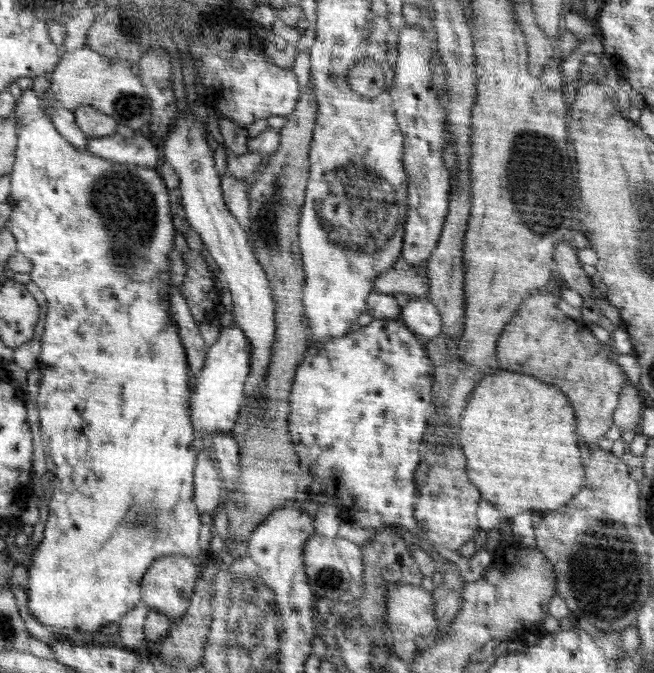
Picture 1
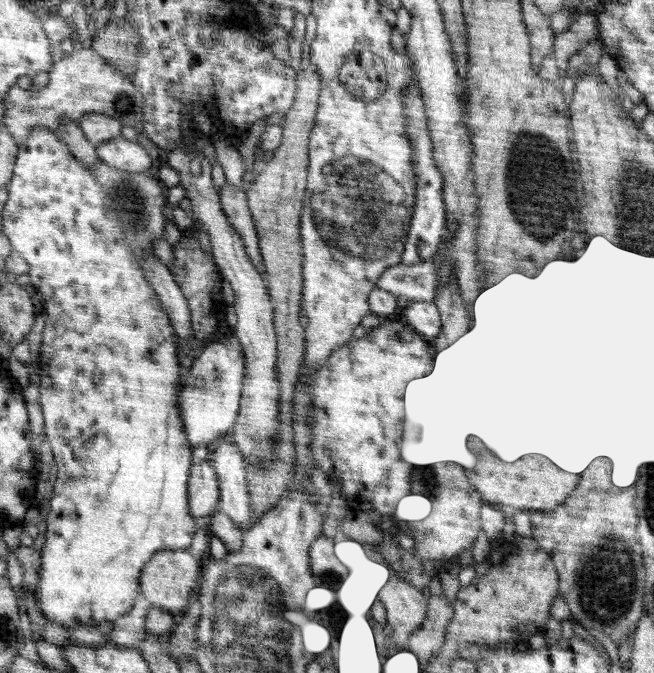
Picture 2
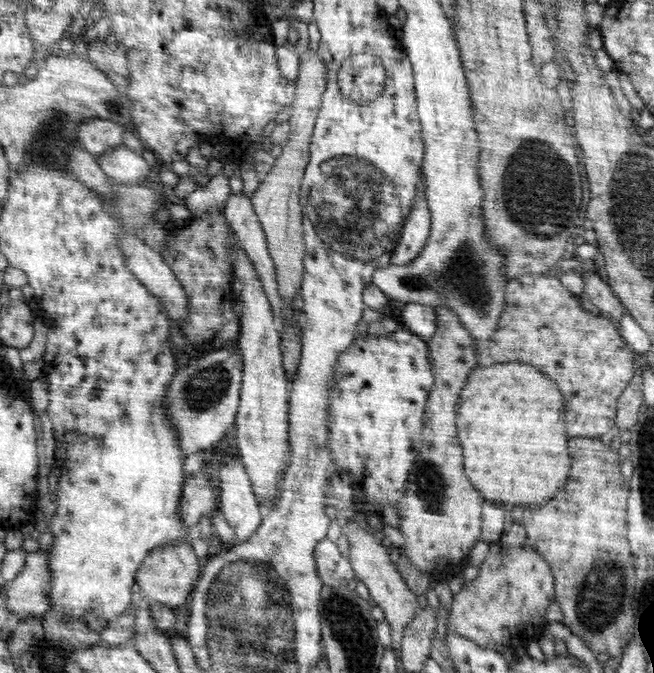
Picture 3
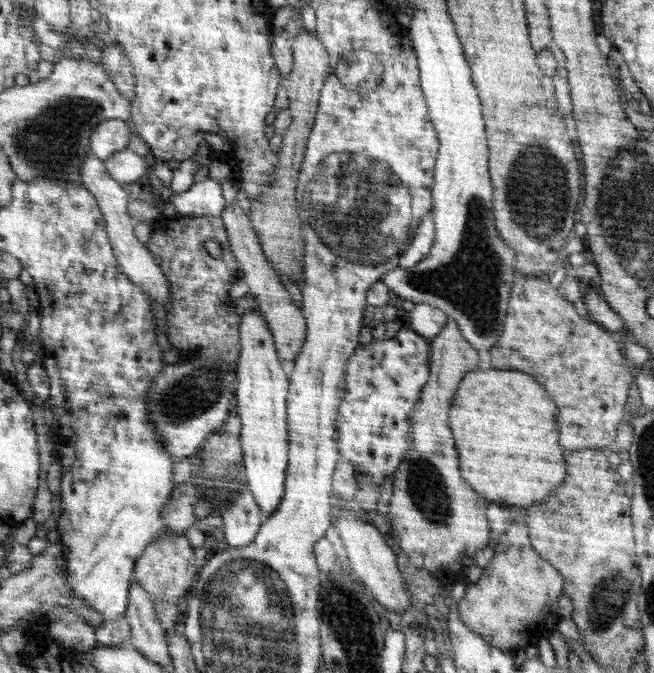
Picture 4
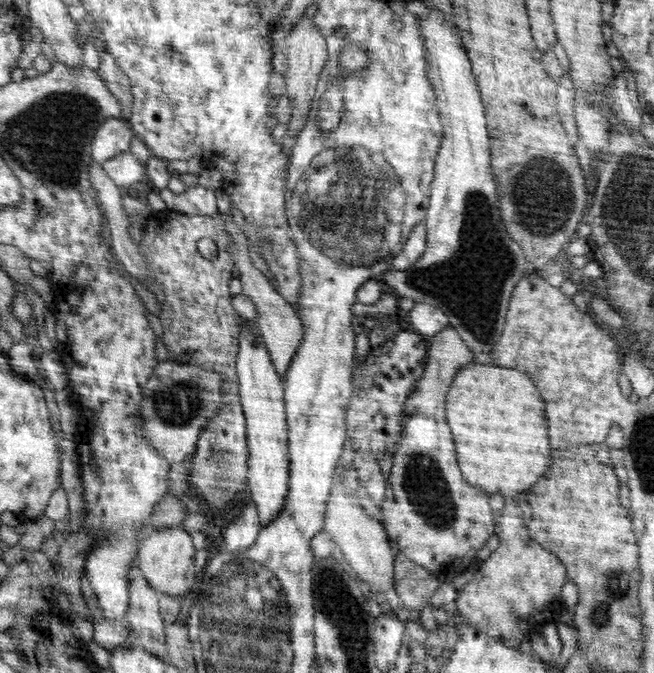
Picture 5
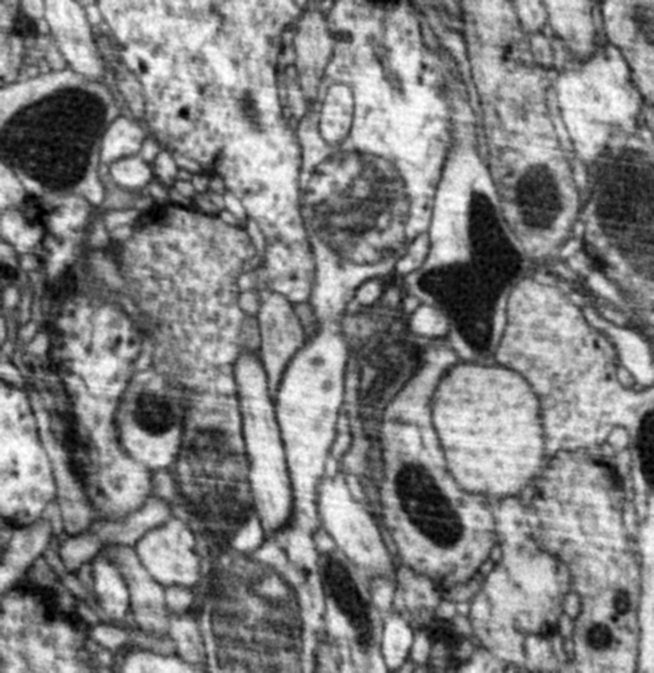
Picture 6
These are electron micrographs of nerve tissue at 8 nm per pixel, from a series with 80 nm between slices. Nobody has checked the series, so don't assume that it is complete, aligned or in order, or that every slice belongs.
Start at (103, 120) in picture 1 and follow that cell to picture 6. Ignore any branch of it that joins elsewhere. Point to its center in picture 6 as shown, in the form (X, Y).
(124, 138)

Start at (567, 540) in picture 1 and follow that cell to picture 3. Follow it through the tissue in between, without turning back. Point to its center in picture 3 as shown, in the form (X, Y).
(585, 533)

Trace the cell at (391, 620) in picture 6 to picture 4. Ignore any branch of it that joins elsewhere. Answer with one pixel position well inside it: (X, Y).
(394, 653)

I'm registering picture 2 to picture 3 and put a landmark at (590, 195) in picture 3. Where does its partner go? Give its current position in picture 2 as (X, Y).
(585, 195)

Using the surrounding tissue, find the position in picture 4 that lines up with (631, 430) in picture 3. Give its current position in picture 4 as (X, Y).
(632, 442)

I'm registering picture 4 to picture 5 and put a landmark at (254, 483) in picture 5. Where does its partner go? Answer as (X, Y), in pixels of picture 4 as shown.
(255, 484)

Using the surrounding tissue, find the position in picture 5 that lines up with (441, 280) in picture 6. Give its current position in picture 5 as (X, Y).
(439, 280)

